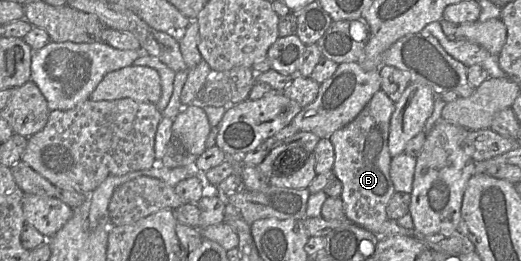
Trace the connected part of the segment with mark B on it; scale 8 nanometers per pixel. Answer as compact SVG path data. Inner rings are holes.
M380 89L358 116L330 136L335 158L334 176L342 183L340 198L345 216L355 225L378 236L389 219L386 209L396 192L390 177L391 155L388 148L390 121L395 103Z

